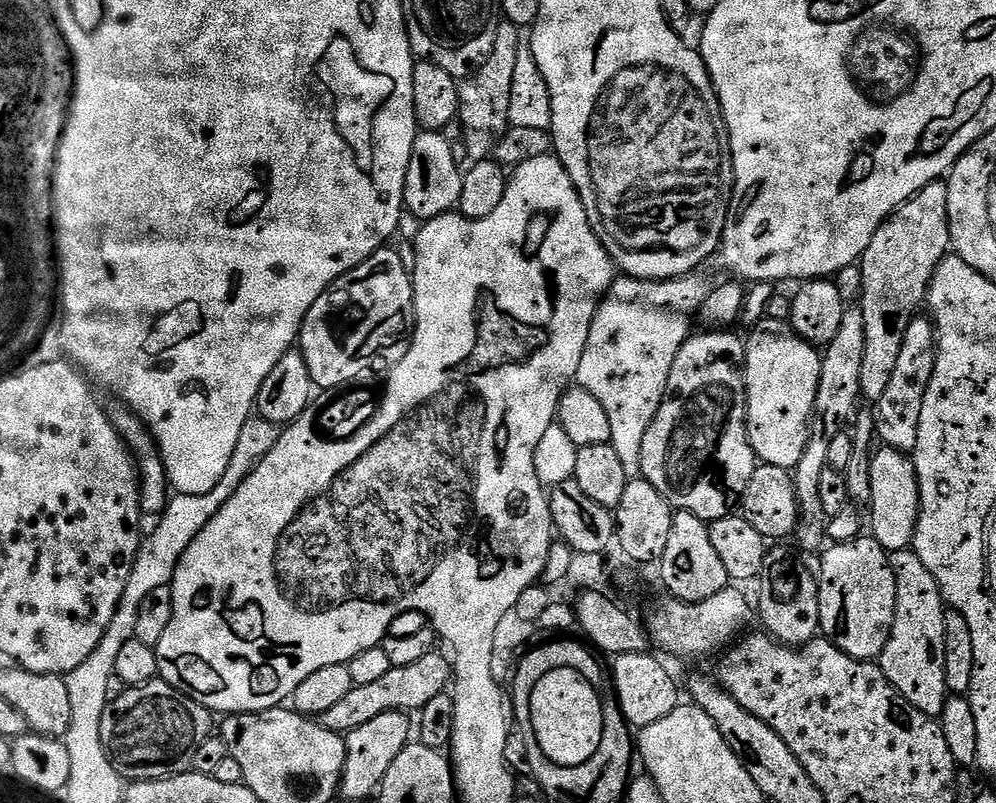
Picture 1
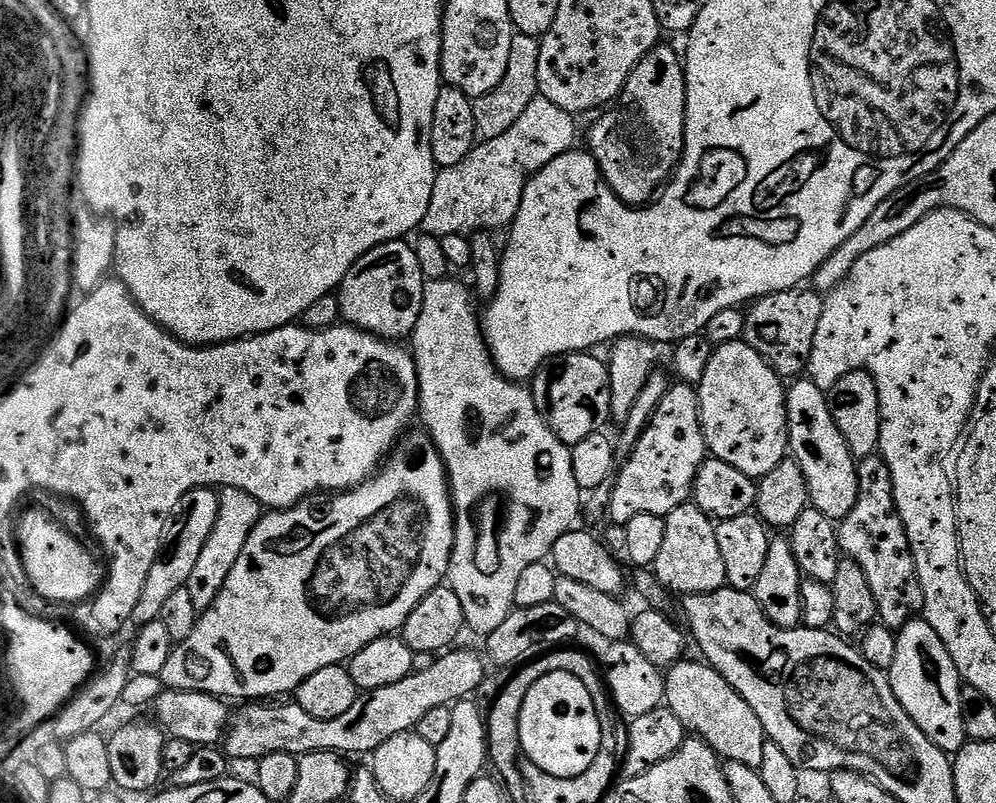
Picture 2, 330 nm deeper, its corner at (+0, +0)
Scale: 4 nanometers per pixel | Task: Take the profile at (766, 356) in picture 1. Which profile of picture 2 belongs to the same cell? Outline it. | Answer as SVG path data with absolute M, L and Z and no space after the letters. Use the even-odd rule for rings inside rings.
M743 339L721 344L713 351L710 366L706 366L706 374L702 374L698 395L704 441L708 443L708 451L715 459L742 470L742 474L747 476L763 478L789 455L785 381L764 361L762 354L745 344Z

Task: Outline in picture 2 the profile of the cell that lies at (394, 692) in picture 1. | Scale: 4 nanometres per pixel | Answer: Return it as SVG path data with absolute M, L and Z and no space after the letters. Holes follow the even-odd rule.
M555 602L543 604L542 606L526 606L516 608L486 638L488 644L487 659L493 660L496 666L520 666L525 662L531 662L539 657L548 655L549 652L559 649L561 646L568 646L576 635L582 632L582 626L574 618L570 618L567 610L562 610Z

